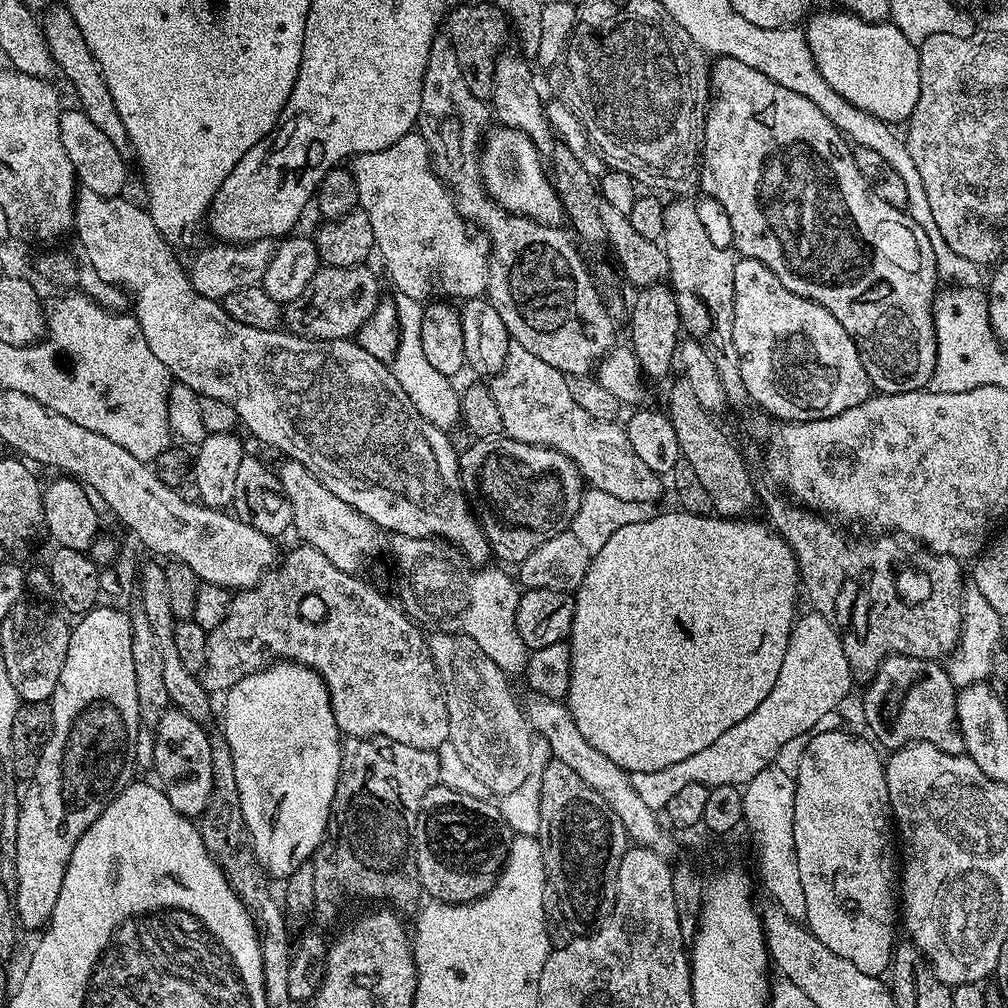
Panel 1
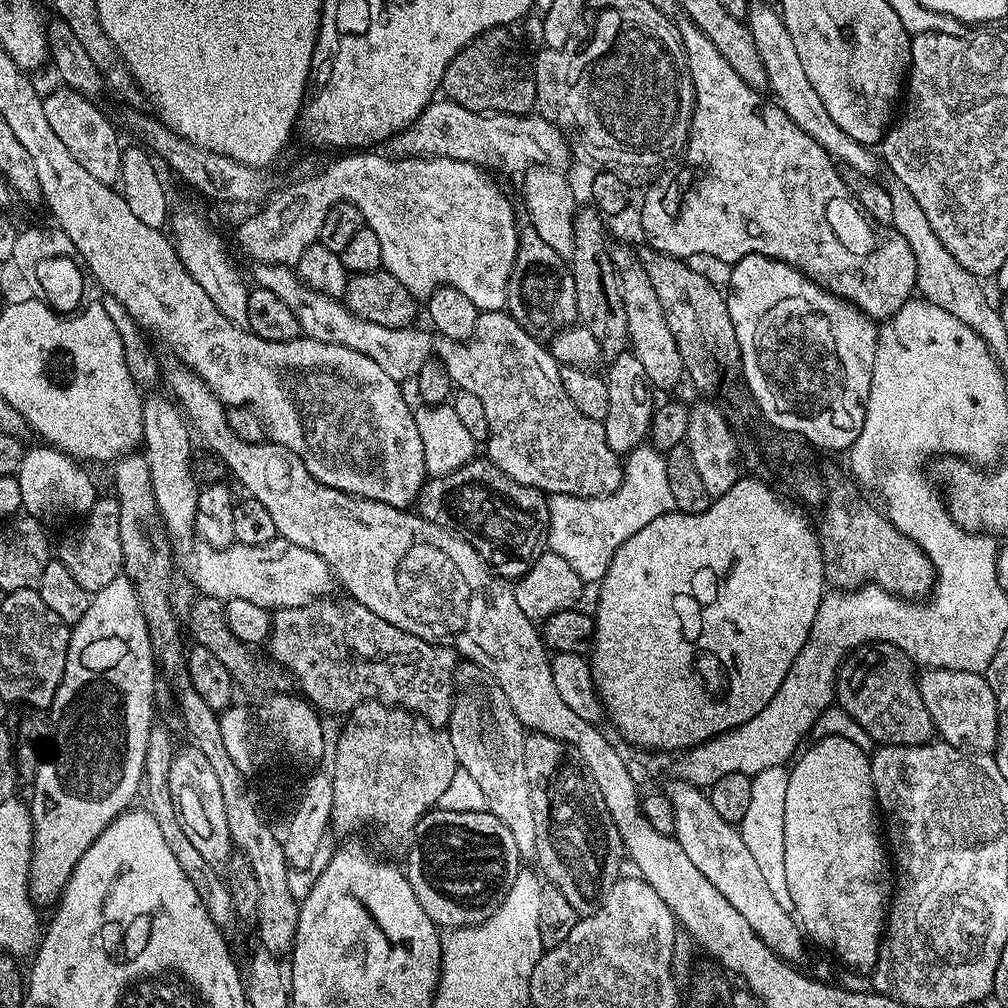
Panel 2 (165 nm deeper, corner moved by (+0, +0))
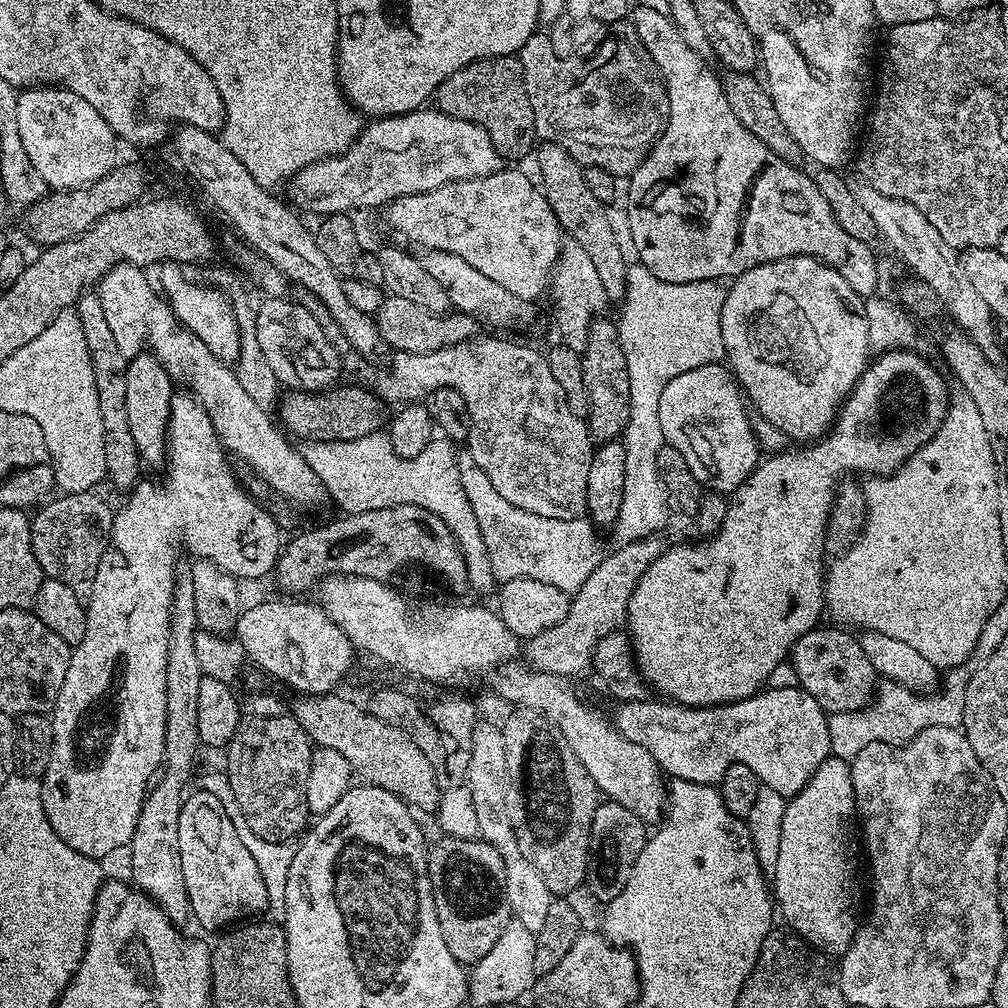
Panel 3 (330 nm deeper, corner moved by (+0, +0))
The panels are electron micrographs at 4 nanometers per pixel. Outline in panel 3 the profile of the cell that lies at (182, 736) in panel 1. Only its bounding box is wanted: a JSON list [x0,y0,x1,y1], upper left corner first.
[178,790,270,932]

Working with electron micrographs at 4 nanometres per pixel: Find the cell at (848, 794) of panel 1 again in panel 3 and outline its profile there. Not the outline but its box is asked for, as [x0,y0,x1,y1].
[770,758,862,958]

